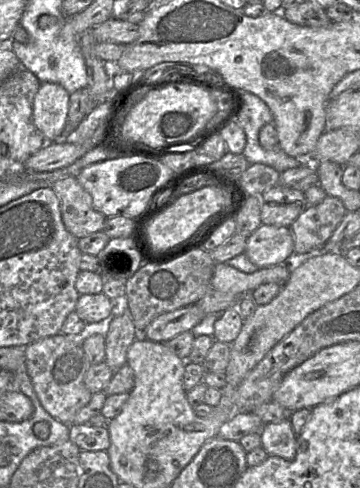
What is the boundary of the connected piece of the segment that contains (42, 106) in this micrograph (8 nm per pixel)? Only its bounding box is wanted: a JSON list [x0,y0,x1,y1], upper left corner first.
[33,83,70,142]

